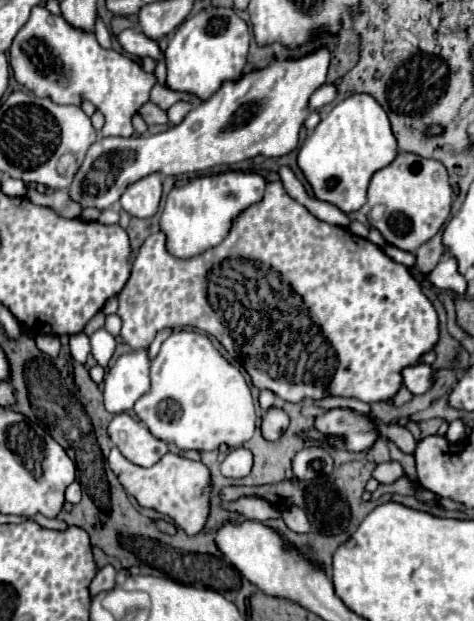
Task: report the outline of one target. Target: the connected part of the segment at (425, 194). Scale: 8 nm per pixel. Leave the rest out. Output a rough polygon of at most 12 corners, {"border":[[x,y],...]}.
{"border":[[412,152],[374,172],[368,220],[416,252],[452,206],[448,172]]}

